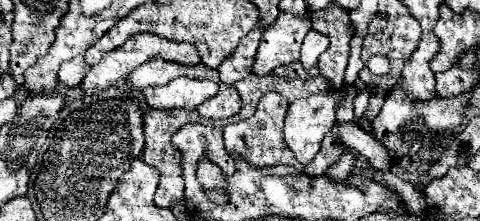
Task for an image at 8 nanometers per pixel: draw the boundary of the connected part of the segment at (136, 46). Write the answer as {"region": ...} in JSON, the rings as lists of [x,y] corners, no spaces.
{"region":[[[141,32],[141,34],[133,34],[127,38],[125,44],[109,50],[99,64],[95,64],[87,76],[83,78],[81,82],[81,88],[85,94],[99,94],[103,90],[107,90],[109,86],[113,86],[117,80],[129,76],[129,72],[133,72],[137,66],[141,66],[143,62],[147,62],[149,58],[155,58],[155,56],[161,56],[165,60],[177,60],[177,62],[183,62],[183,64],[197,64],[199,62],[199,54],[197,54],[197,48],[193,44],[175,44],[171,40],[165,40],[161,36],[155,36],[155,34],[149,34],[149,32]]]}

